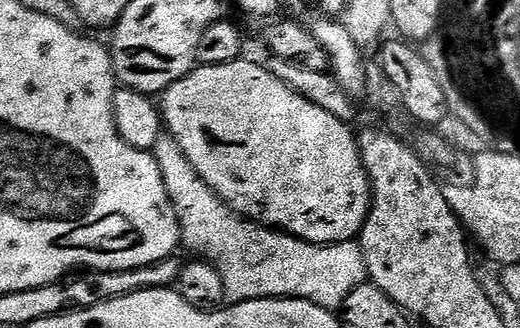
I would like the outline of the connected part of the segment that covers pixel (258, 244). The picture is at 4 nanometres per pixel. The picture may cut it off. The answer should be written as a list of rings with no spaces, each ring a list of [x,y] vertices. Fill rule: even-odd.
[[[164,135],[153,149],[156,163],[160,167],[160,175],[164,175],[164,187],[168,191],[168,199],[172,199],[176,219],[180,223],[183,235],[190,233],[214,233],[210,241],[214,244],[214,257],[212,264],[220,271],[220,279],[224,279],[224,295],[226,301],[237,303],[239,301],[269,301],[271,299],[293,299],[295,301],[311,301],[322,309],[331,311],[341,310],[344,299],[356,291],[356,287],[367,284],[366,264],[362,254],[361,244],[357,240],[336,243],[335,245],[313,245],[302,241],[298,237],[291,237],[277,229],[271,229],[251,221],[234,212],[229,205],[212,192],[196,175],[192,163],[180,151],[173,137]]]

